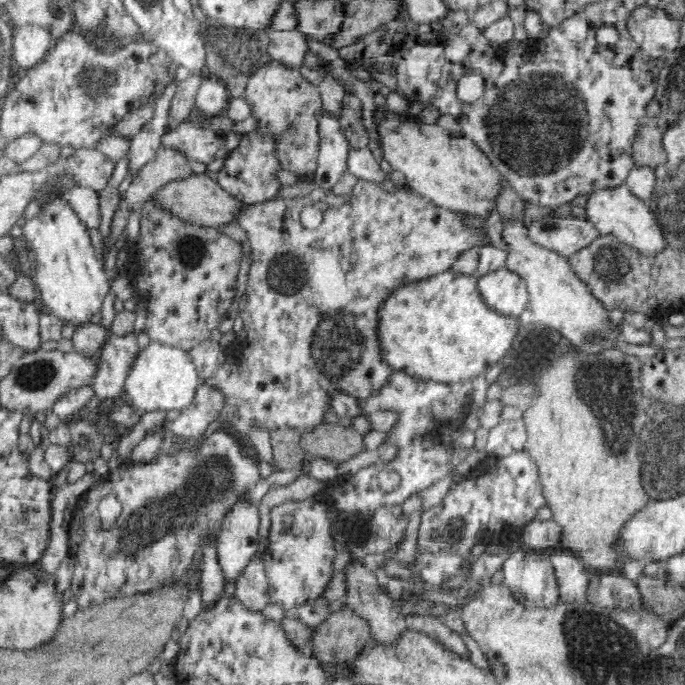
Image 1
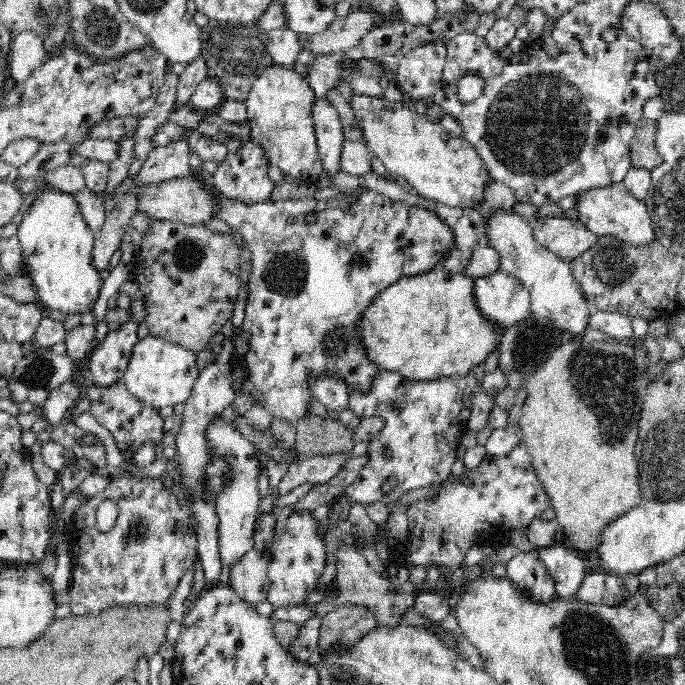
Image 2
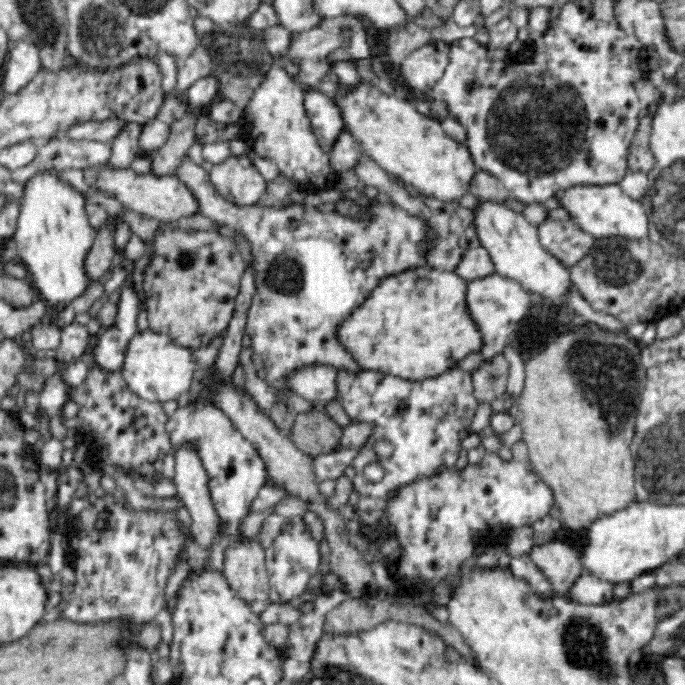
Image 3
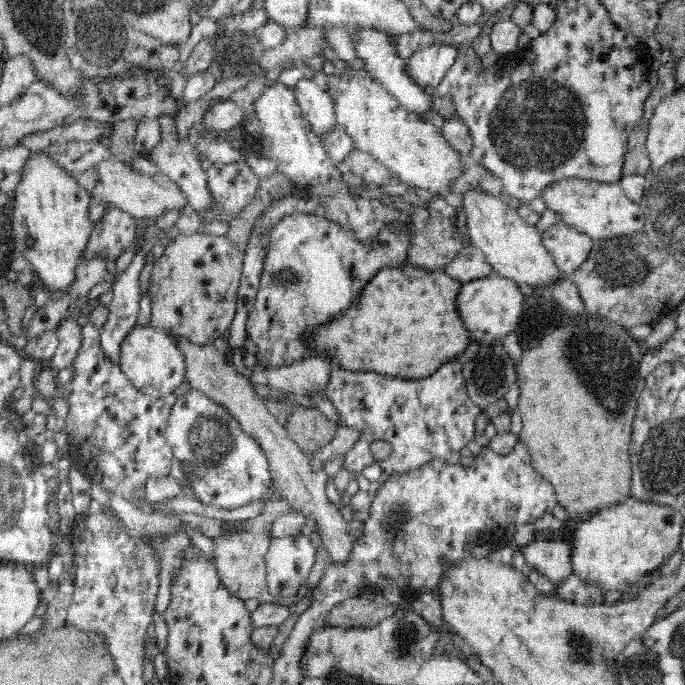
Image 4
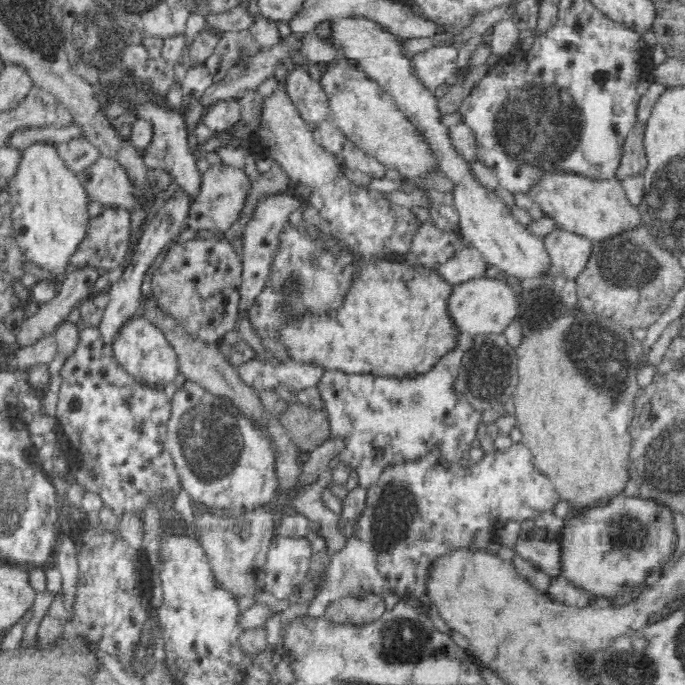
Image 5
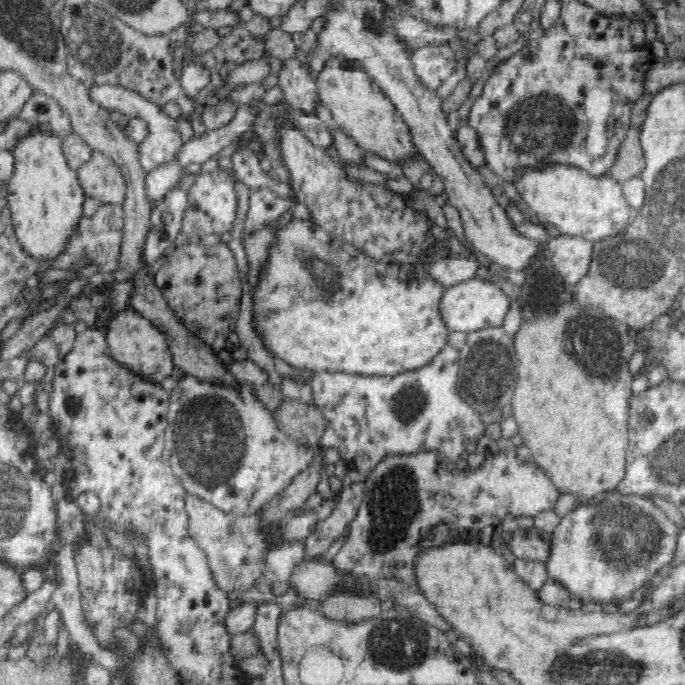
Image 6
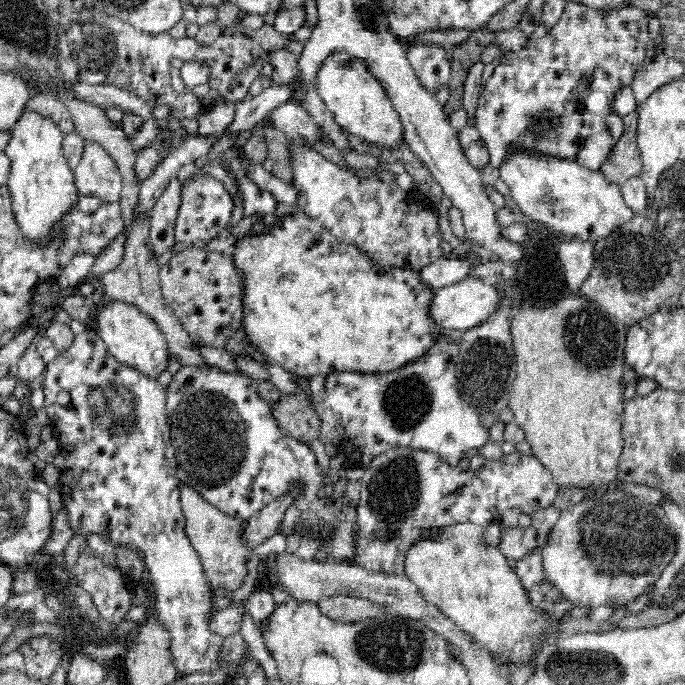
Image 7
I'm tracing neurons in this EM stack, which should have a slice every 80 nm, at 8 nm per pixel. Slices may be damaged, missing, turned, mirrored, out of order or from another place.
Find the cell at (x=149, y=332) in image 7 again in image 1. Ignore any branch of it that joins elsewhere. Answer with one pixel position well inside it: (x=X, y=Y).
(x=165, y=379)

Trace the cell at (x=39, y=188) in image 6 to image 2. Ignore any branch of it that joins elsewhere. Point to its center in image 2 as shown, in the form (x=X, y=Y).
(x=57, y=246)

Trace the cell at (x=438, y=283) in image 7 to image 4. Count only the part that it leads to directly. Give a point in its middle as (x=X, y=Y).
(x=471, y=265)

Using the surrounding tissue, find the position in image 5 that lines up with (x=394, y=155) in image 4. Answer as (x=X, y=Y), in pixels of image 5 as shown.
(x=394, y=155)

